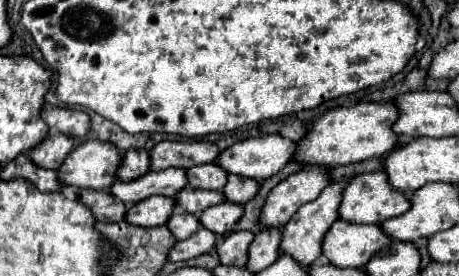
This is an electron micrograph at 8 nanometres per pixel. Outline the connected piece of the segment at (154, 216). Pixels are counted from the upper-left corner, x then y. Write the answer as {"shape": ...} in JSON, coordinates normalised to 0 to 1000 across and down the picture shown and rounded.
{"shape":[[[327,710],[279,754],[275,797],[301,819],[353,819],[366,804],[383,754],[379,717],[370,710]]]}

